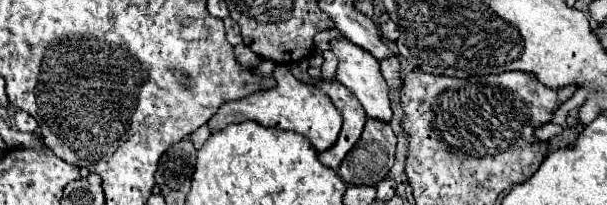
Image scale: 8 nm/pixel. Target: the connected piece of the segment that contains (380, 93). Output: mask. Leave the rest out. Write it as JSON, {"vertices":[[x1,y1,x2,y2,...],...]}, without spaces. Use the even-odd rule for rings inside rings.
{"vertices":[[338,39,338,41,332,41,332,53,338,57,338,73,336,73,336,79,348,87,356,97,358,101,362,103,362,107,366,109,366,115,370,119,382,119,386,123,390,123,392,119,392,109,390,109,390,99,388,99,388,85,380,73,380,63,376,57,372,57,368,51,356,47,354,43,350,43,348,39]]}

